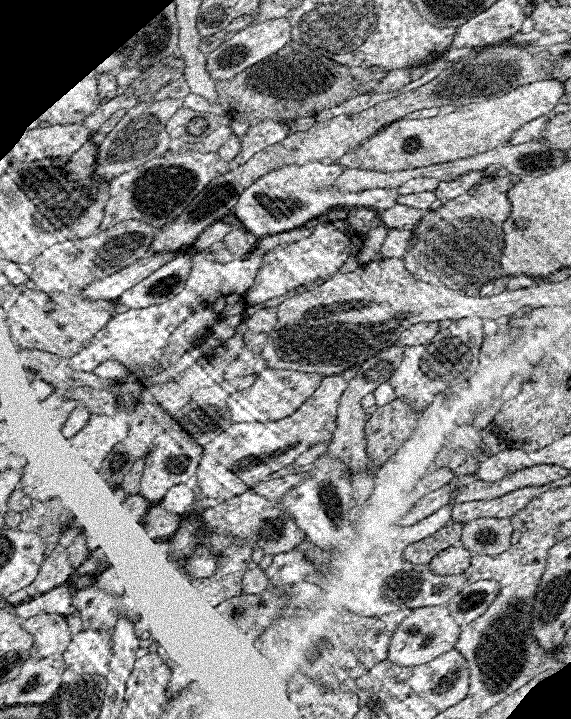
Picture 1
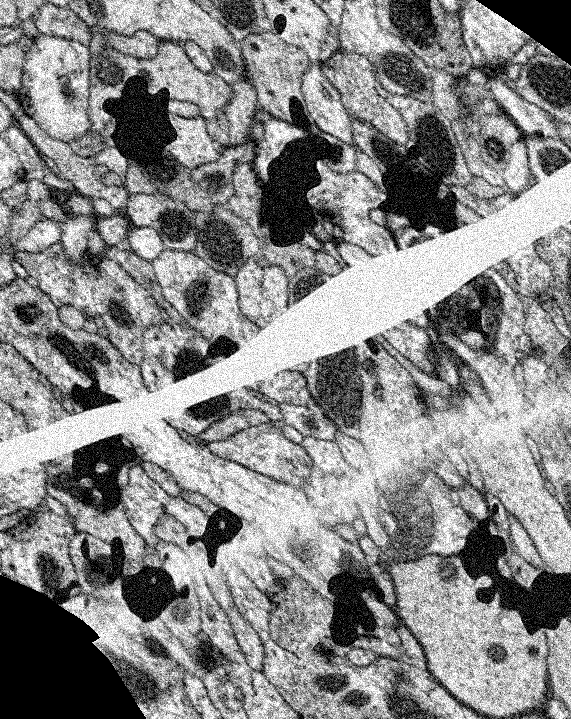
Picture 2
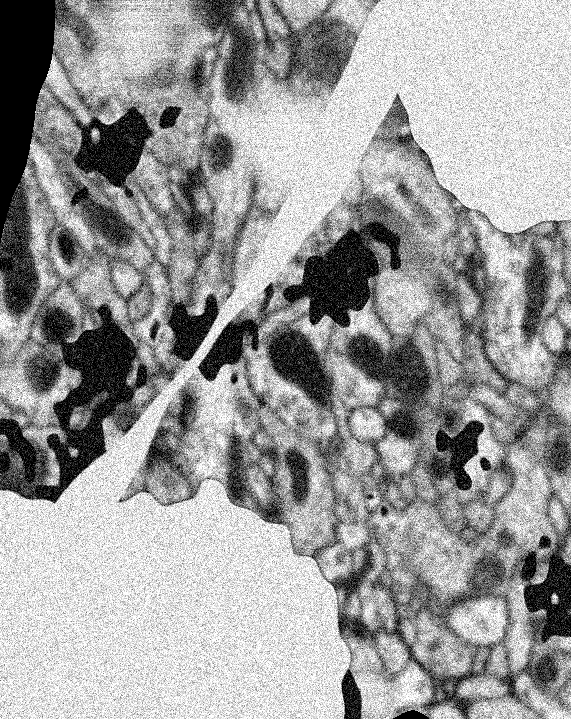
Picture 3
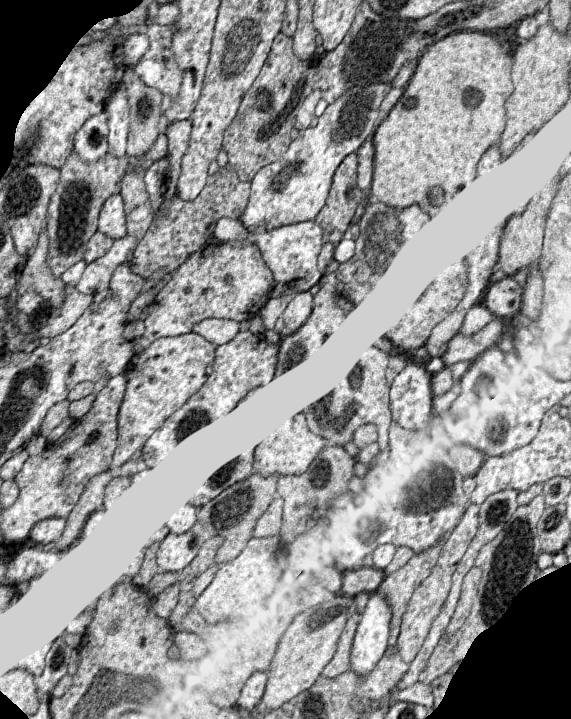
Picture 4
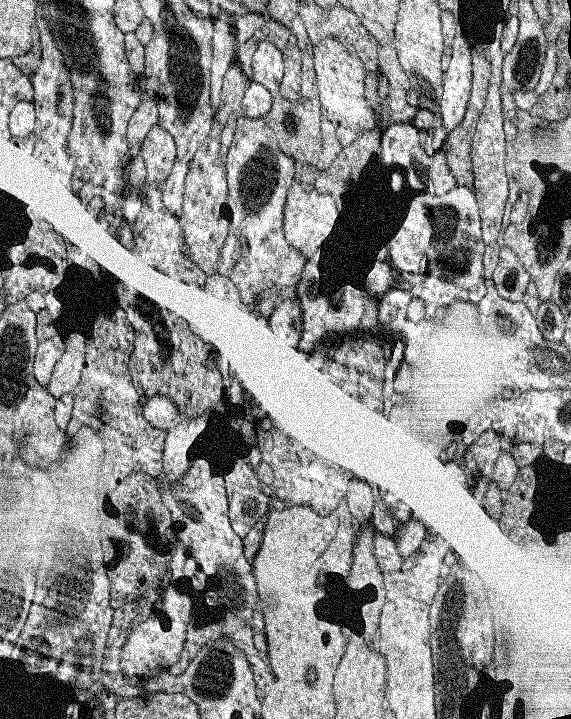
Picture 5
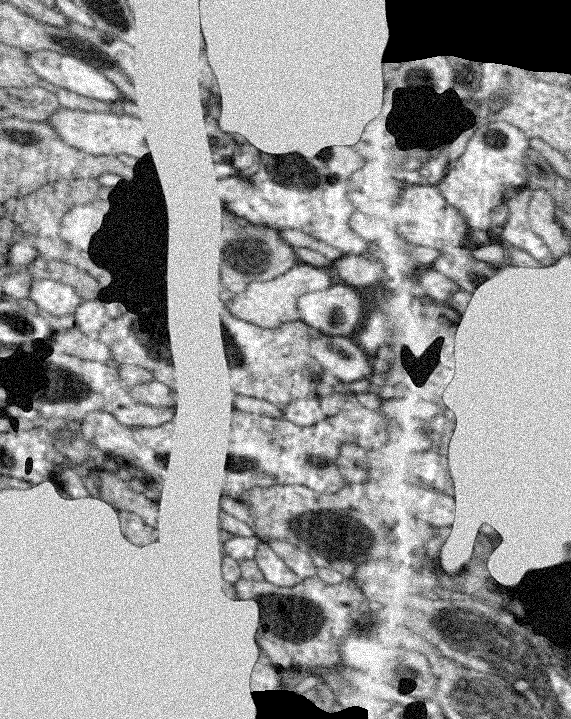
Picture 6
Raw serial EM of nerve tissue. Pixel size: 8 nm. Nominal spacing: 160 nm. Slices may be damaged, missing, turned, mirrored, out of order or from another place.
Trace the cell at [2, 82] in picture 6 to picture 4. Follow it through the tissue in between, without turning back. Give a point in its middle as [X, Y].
[327, 712]

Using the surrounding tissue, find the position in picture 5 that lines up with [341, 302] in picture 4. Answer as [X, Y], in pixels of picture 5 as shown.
[325, 359]

